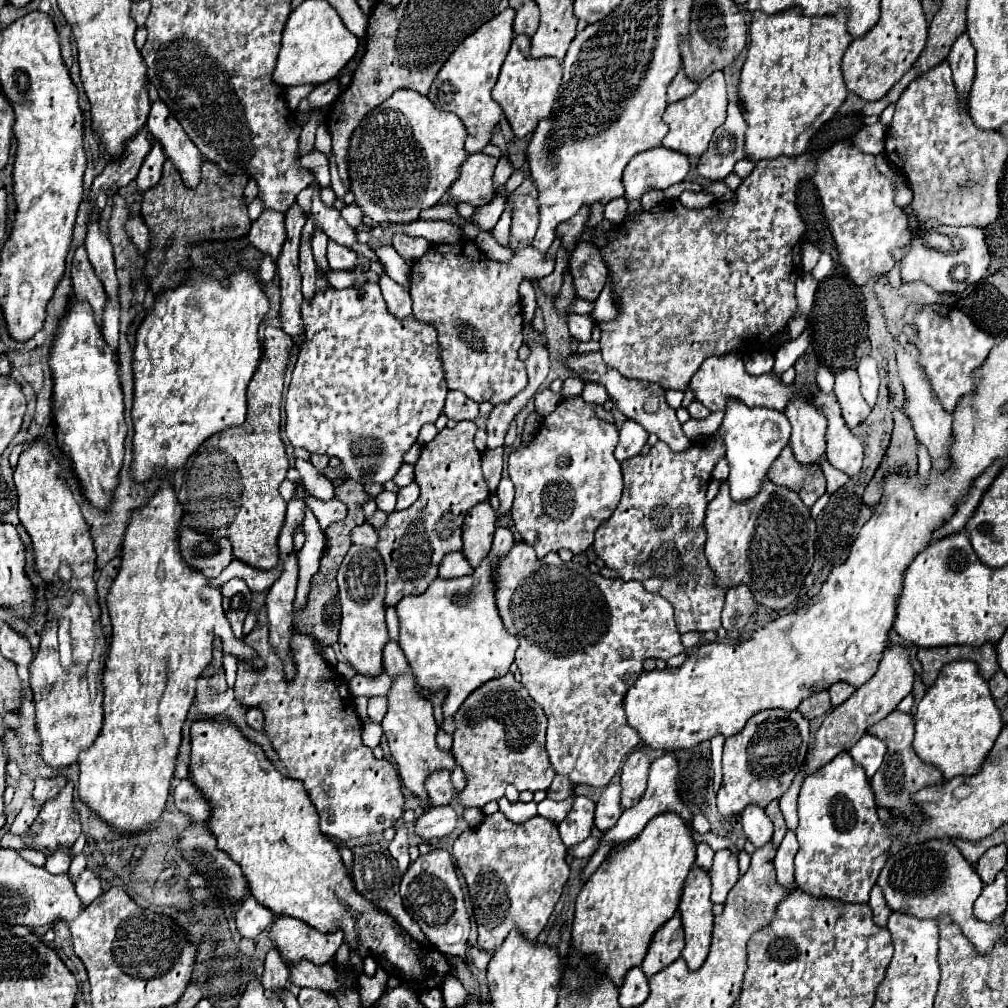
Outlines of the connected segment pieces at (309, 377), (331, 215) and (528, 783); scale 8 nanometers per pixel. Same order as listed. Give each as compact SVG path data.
M366 282L362 286L354 286L354 288L346 288L346 290L334 290L334 288L324 288L320 292L316 292L312 302L302 302L302 322L304 322L304 344L300 348L294 372L292 372L292 382L286 394L286 436L290 440L290 444L294 448L304 448L310 454L328 454L328 456L338 456L342 460L344 466L344 474L350 480L358 480L362 484L366 482L380 482L384 484L386 480L392 480L392 476L396 474L396 470L402 464L402 454L416 442L418 432L424 424L428 422L436 422L436 418L440 416L442 408L444 408L444 398L448 392L448 386L444 382L444 372L442 372L442 362L440 362L440 350L436 344L436 330L428 324L418 322L414 316L406 318L406 320L396 320L388 308L386 302L382 298L380 286Z
M316 190L314 200L312 200L312 214L314 214L316 224L320 224L320 226L326 230L328 238L332 238L332 240L336 240L336 242L340 242L340 244L344 244L344 246L350 246L352 250L358 250L360 256L370 258L372 262L378 262L382 267L383 274L386 274L380 258L374 254L374 250L372 250L368 244L360 244L360 242L356 240L356 230L352 230L352 228L344 222L344 218L340 216L340 212L338 212L336 208L328 208L328 206L324 206L324 204L320 202L318 190Z
M506 674L502 678L494 678L486 682L484 686L476 688L460 706L460 710L454 716L456 722L456 732L454 732L454 756L458 764L462 766L466 774L466 790L458 796L458 800L464 806L484 806L490 800L502 798L504 790L508 784L514 784L520 792L522 790L548 790L552 778L554 778L554 768L548 760L546 748L544 748L544 732L546 732L546 716L542 708L530 698L528 690L520 682L516 682L514 674Z

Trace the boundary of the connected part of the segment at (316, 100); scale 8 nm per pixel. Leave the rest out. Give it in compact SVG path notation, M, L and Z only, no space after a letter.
M330 80L330 82L318 86L314 92L310 92L310 94L308 94L310 110L314 110L314 108L324 108L324 106L328 106L330 102L334 102L334 100L338 98L338 94L340 94L340 88L338 88L338 86L340 86L340 84L338 84L336 80Z

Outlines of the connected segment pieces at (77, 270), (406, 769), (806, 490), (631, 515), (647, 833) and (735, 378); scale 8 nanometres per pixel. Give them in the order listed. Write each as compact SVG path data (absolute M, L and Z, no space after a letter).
M80 246L72 260L72 290L74 298L78 302L88 302L94 310L94 320L98 326L102 326L102 314L106 306L106 292L102 288L102 282L96 278L84 246Z
M412 672L392 676L392 688L386 694L386 698L388 698L388 712L382 720L382 728L384 728L384 734L390 744L390 754L398 766L398 774L400 774L404 786L420 798L422 806L428 806L428 796L424 790L426 776L438 768L452 770L454 758L450 752L442 752L436 748L434 736L438 732L438 724L434 720L432 702L418 692L416 678Z
M790 444L780 452L780 458L776 458L776 464L772 464L772 470L768 470L768 478L778 484L794 490L800 500L812 508L812 504L826 492L826 478L822 470L804 470L792 458Z
M716 434L712 436L712 444L706 448L704 444L692 444L686 452L672 452L664 442L658 442L646 456L634 456L622 462L624 474L624 492L618 508L612 512L608 522L602 522L596 530L594 550L604 560L604 564L624 580L638 580L650 592L662 594L674 608L674 618L678 632L706 632L718 630L720 614L724 608L726 588L716 584L716 574L706 562L704 556L704 514L706 514L706 486L710 480L710 472L714 464L724 456L724 446L718 442Z
M664 812L654 816L648 826L644 826L644 830L636 836L636 840L626 842L620 850L614 850L608 856L606 864L600 864L600 868L580 890L572 928L572 958L592 956L600 970L604 970L616 986L622 986L624 974L630 968L640 966L652 934L676 912L686 876L692 870L694 862L696 842L692 842L692 826L684 822L684 818L676 812Z
M724 354L724 356L712 356L708 358L702 368L692 376L690 380L690 390L694 392L694 398L702 402L710 412L722 410L728 398L738 398L746 406L764 406L764 408L774 408L774 410L784 410L788 398L792 396L792 386L782 386L780 378L774 378L774 374L764 374L764 376L750 376L744 370L740 354Z

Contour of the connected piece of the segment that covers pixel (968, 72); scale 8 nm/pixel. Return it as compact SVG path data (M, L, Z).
M960 34L948 54L948 62L952 66L954 72L954 84L958 86L960 92L970 92L972 80L974 80L974 60L976 60L976 52L974 46L970 44L968 34Z

